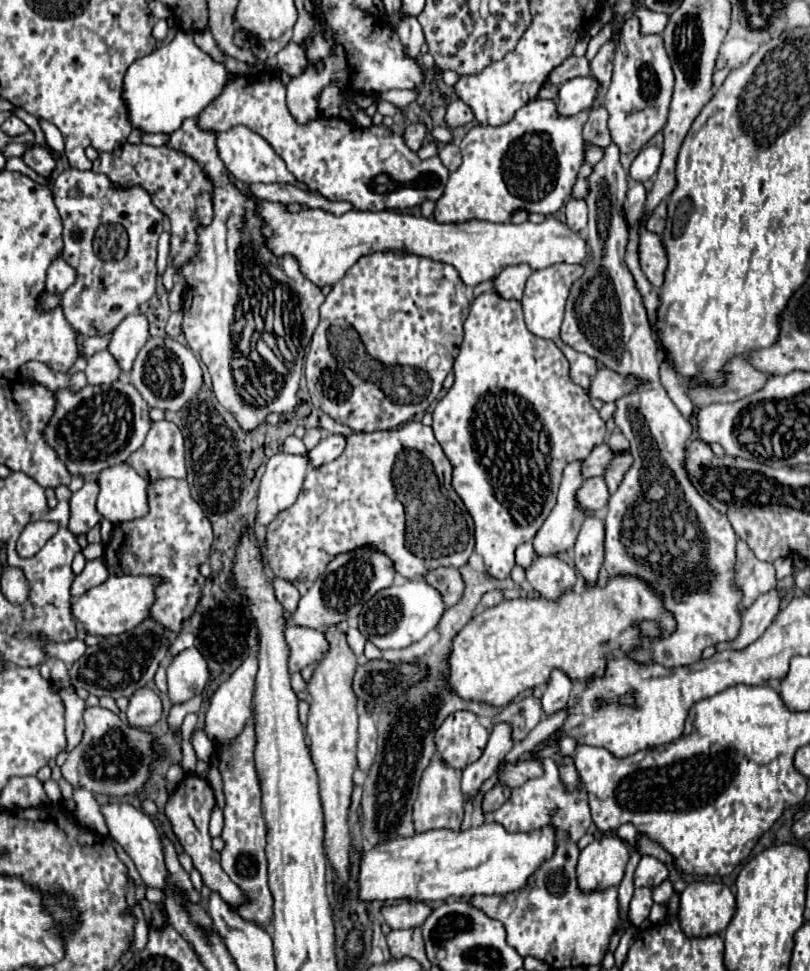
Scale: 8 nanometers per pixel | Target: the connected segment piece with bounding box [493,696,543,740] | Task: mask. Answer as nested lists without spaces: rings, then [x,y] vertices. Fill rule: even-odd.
[[[529,696],[505,706],[503,712],[493,718],[493,722],[495,724],[501,720],[509,722],[513,726],[513,740],[523,740],[541,722],[541,716],[543,716],[541,700],[535,696]]]

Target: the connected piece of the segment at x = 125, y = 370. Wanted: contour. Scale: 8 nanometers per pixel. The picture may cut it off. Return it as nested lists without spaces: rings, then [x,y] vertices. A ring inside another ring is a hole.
[[[143,314],[127,316],[115,330],[109,342],[109,352],[117,360],[121,374],[129,374],[139,350],[149,340],[149,326]]]

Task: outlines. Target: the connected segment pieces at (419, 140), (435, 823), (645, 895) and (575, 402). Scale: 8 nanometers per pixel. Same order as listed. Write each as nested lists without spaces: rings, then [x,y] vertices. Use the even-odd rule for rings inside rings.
[[[415,122],[415,124],[407,126],[407,130],[405,130],[405,142],[409,144],[409,148],[413,148],[413,152],[417,152],[421,148],[425,136],[427,136],[427,128],[421,122]]]
[[[435,756],[429,764],[429,768],[423,772],[421,784],[419,784],[419,796],[413,806],[413,822],[415,832],[427,832],[435,828],[449,828],[459,830],[463,822],[463,792],[461,792],[461,770],[445,768],[441,764],[441,758]]]
[[[635,888],[631,906],[629,906],[629,918],[633,926],[639,926],[647,916],[649,910],[653,906],[653,898],[651,898],[651,888]]]
[[[483,292],[479,294],[469,308],[469,316],[465,320],[465,340],[461,344],[461,350],[455,358],[453,364],[455,370],[455,382],[449,388],[449,392],[437,402],[435,410],[433,410],[433,432],[437,442],[441,444],[441,448],[445,450],[447,458],[453,464],[453,488],[455,492],[461,496],[463,504],[467,506],[473,522],[475,522],[475,552],[483,558],[485,562],[485,570],[489,576],[493,578],[509,578],[513,566],[515,566],[515,550],[519,544],[523,542],[531,542],[537,534],[537,530],[541,528],[541,524],[545,522],[545,516],[549,516],[555,498],[557,498],[557,488],[561,482],[561,472],[565,468],[565,464],[573,462],[573,460],[583,460],[589,456],[589,452],[599,446],[605,440],[605,422],[601,420],[599,412],[593,408],[587,392],[573,384],[569,378],[569,362],[565,360],[563,352],[555,346],[553,340],[543,340],[539,336],[533,336],[525,322],[523,322],[523,312],[521,312],[521,302],[517,300],[505,300],[501,298],[497,292]]]

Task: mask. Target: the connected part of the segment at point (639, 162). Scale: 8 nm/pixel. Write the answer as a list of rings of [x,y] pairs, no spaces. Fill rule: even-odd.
[[[657,146],[643,148],[637,154],[637,158],[633,160],[633,164],[629,168],[629,176],[637,182],[645,182],[657,172],[659,162],[661,162],[661,148],[657,148]]]

